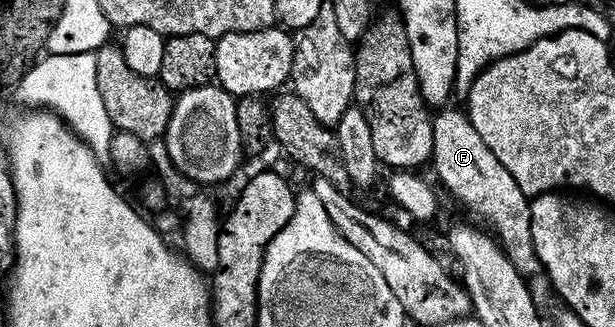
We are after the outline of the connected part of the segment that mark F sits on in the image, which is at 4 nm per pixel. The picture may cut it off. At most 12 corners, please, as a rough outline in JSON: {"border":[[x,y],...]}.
{"border":[[464,111],[433,121],[442,184],[541,300],[531,202]]}

